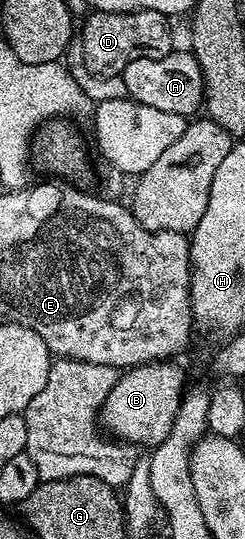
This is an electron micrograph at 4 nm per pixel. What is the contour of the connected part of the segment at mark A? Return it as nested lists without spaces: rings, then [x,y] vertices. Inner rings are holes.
[[[175,51],[164,55],[164,59],[132,59],[120,75],[120,82],[126,88],[125,96],[157,110],[176,112],[182,116],[194,115],[192,113],[200,109],[204,101],[202,72],[193,52],[185,52]]]

